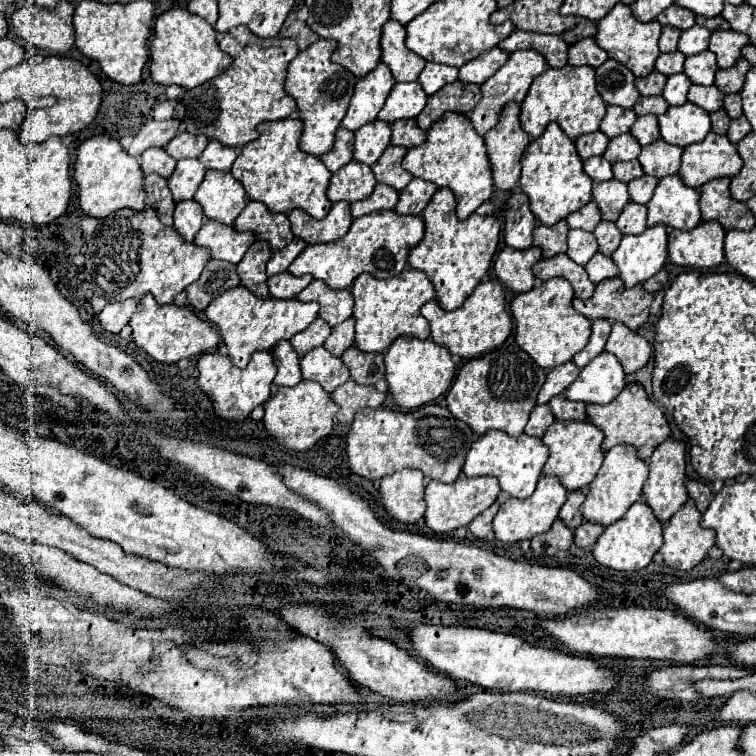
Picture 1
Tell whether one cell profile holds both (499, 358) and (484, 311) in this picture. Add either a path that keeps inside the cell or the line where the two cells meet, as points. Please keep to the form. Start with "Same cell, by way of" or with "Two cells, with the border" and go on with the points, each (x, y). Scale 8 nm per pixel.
Two cells, with the border (468, 360), (475, 359), (476, 357), (482, 356), (483, 354), (490, 352), (491, 350), (497, 349), (506, 342)

